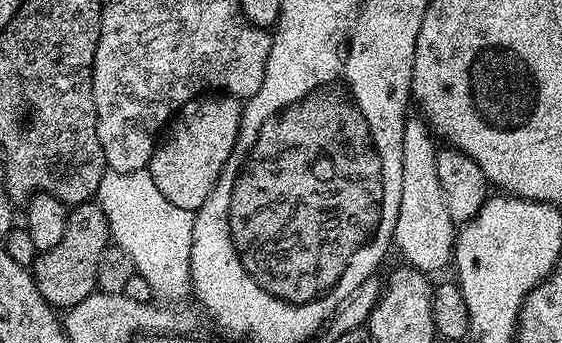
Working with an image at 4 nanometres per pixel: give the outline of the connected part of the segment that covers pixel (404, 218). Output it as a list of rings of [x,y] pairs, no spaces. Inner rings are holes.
[[[405,118],[402,133],[402,201],[398,205],[394,247],[400,250],[404,258],[401,260],[407,266],[433,273],[453,262],[458,227],[452,222],[450,213],[446,213],[446,201],[438,181],[437,140],[423,118],[412,118]]]

